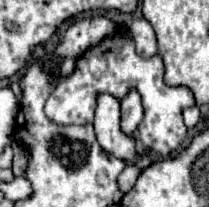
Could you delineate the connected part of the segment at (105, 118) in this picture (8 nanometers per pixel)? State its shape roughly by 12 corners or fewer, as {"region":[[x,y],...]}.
{"region":[[98,94],[94,130],[100,146],[126,162],[136,142],[120,128],[120,100]]}

